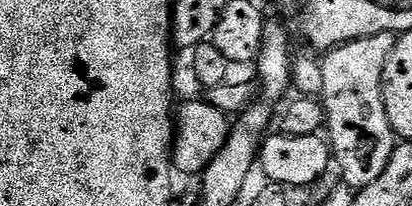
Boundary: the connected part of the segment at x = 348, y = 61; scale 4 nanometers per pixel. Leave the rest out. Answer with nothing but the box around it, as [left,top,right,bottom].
[320,32,396,190]

